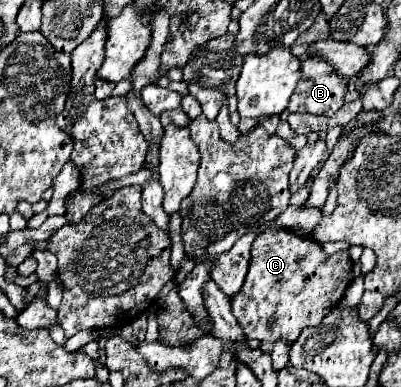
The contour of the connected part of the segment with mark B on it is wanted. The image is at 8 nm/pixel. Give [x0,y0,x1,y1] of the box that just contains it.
[288,58,348,116]

